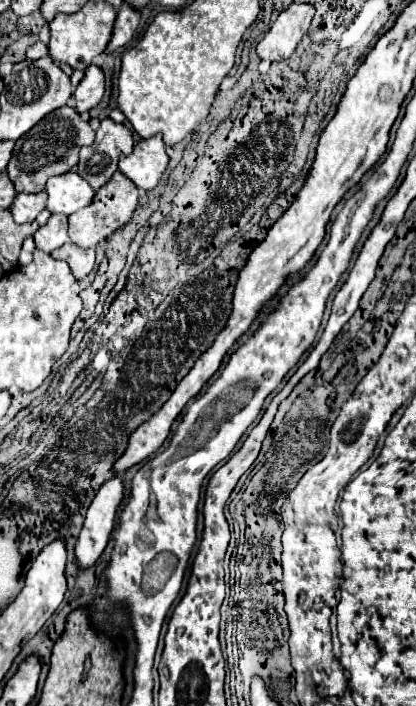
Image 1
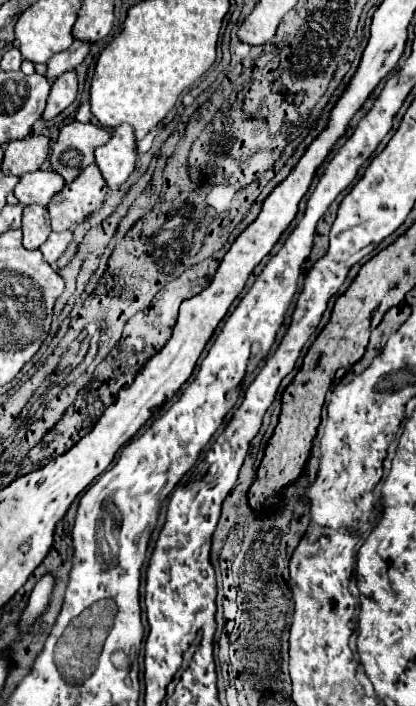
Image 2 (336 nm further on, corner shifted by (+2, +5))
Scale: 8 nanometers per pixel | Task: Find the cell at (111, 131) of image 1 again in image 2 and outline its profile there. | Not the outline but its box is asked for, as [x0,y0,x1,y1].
[50,122,112,182]

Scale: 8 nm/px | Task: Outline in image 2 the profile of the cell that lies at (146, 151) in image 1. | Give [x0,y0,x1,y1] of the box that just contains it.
[94,124,138,188]

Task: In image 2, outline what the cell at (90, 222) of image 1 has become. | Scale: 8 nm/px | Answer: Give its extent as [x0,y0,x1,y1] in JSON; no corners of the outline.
[48,164,108,232]

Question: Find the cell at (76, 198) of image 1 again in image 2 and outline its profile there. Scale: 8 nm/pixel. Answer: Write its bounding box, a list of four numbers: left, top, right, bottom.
[14,170,64,206]

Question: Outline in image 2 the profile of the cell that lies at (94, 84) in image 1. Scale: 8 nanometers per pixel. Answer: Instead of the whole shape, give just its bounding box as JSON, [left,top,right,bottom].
[44,72,78,120]

